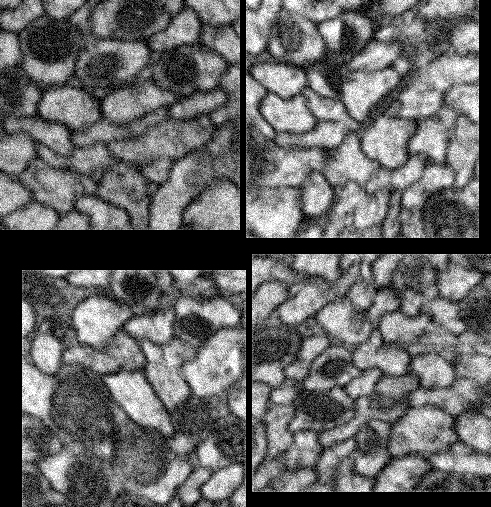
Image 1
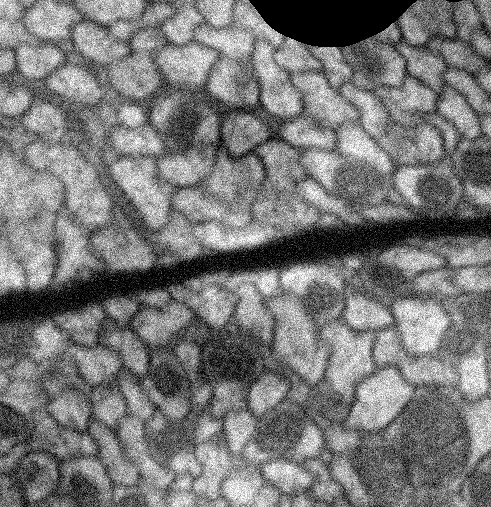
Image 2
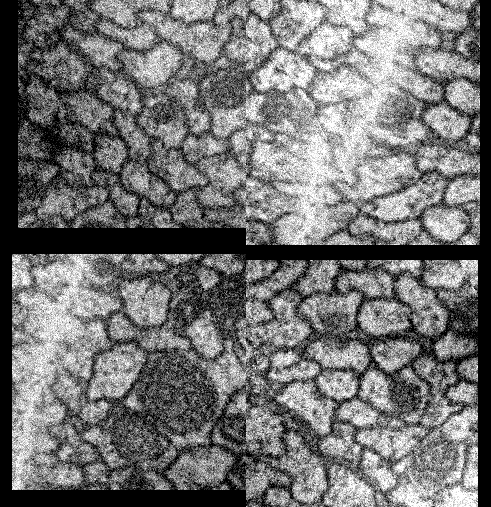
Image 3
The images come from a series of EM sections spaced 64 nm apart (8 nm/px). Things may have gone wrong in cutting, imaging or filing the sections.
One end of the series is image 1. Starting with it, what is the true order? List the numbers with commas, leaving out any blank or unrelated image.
1, 2, 3

